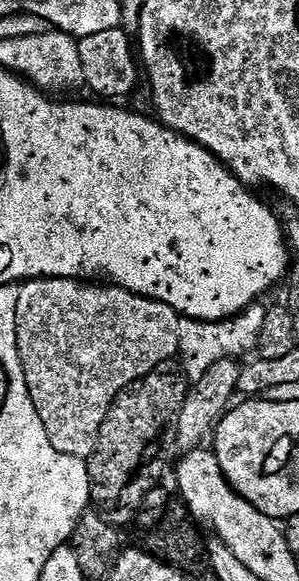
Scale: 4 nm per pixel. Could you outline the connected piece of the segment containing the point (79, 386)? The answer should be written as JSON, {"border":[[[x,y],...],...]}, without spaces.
{"border":[[[37,278],[28,280],[18,287],[17,300],[17,348],[21,356],[21,368],[25,372],[25,384],[29,388],[29,396],[33,396],[33,404],[37,408],[37,416],[41,416],[41,424],[45,424],[45,432],[49,436],[49,444],[57,448],[57,452],[65,452],[65,456],[77,456],[88,459],[95,450],[97,436],[101,432],[101,424],[107,415],[107,409],[115,402],[115,398],[126,386],[132,386],[146,374],[160,369],[170,358],[174,359],[179,352],[179,320],[180,315],[169,304],[154,302],[140,294],[123,290],[120,286],[110,284],[88,284],[74,278]]]}

